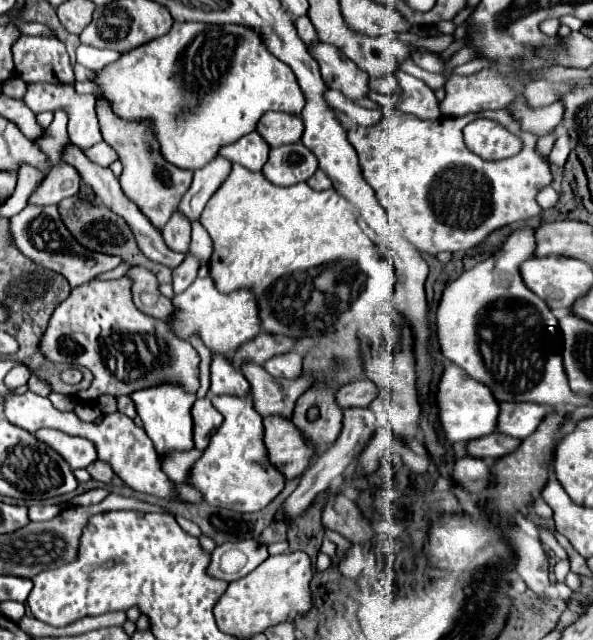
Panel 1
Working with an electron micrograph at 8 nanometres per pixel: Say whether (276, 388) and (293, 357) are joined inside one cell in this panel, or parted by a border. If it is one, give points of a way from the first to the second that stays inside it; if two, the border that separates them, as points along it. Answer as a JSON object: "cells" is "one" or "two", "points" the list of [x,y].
{"cells":"two","points":[[264,366],[264,369],[270,375],[272,375],[272,377],[296,380],[298,377],[301,377],[304,374]]}

